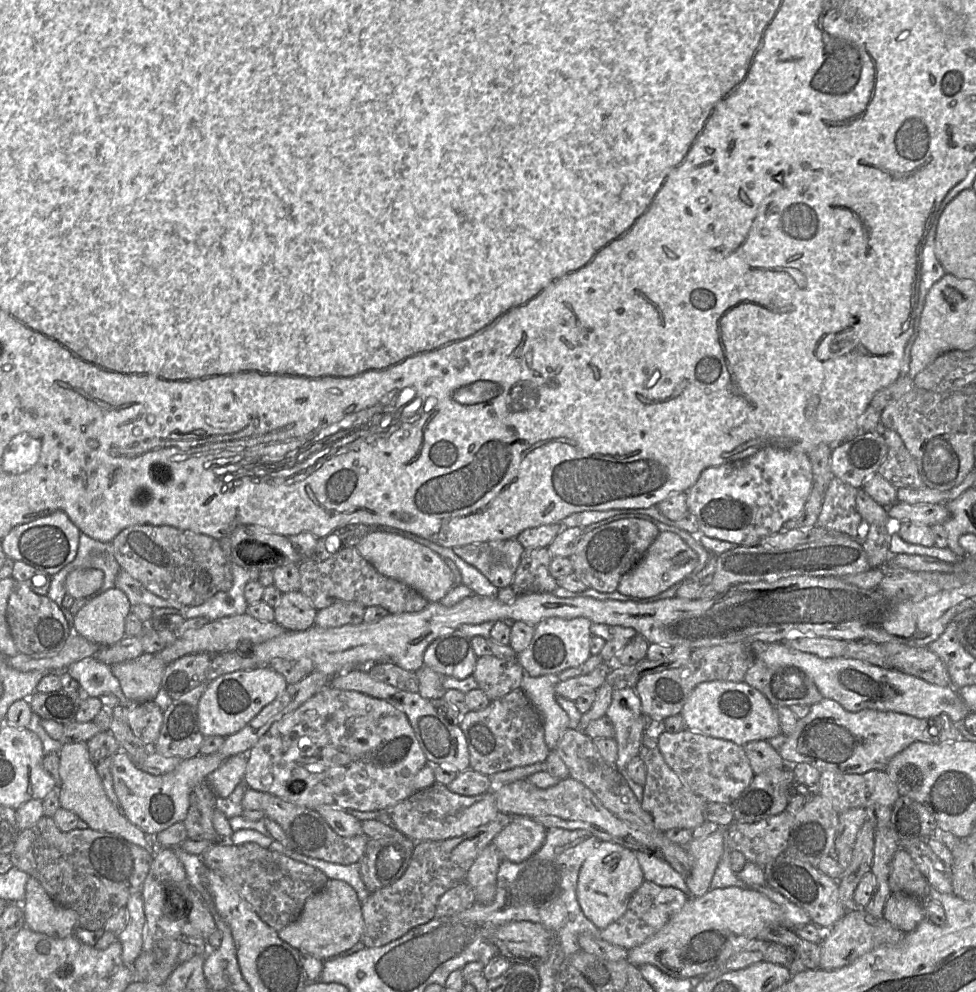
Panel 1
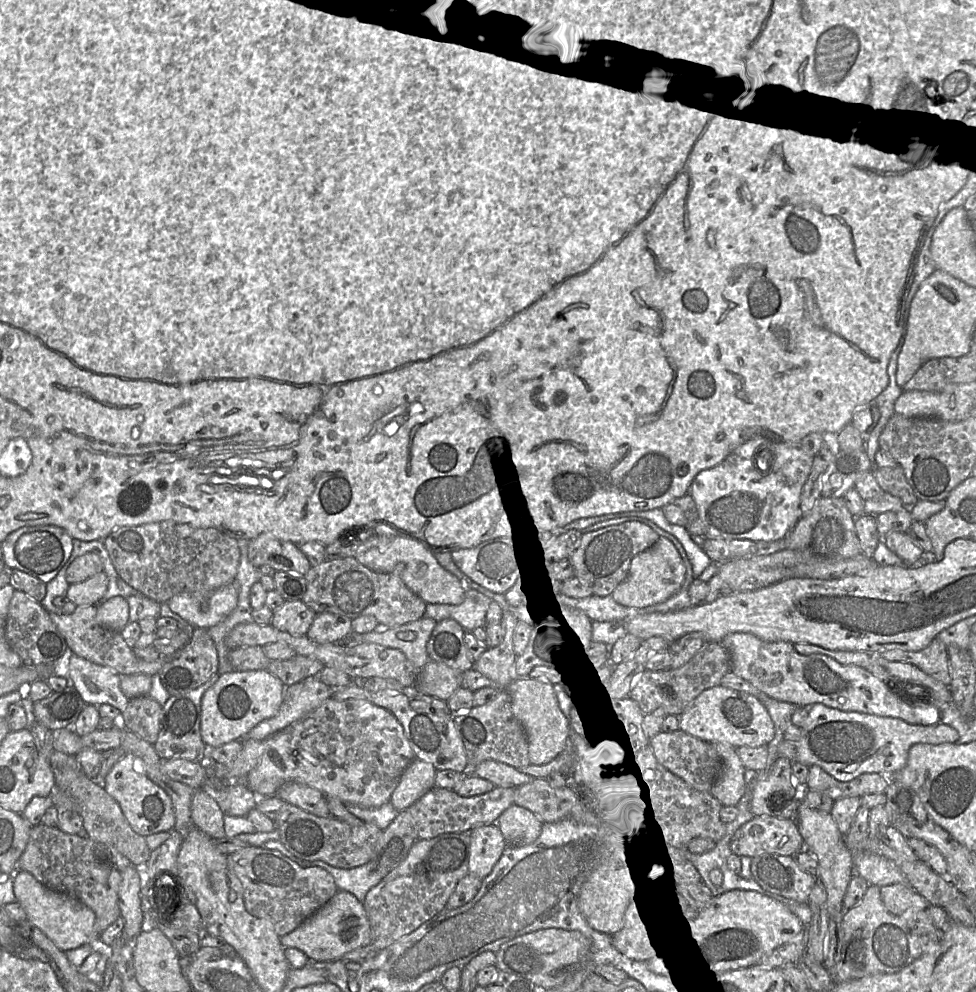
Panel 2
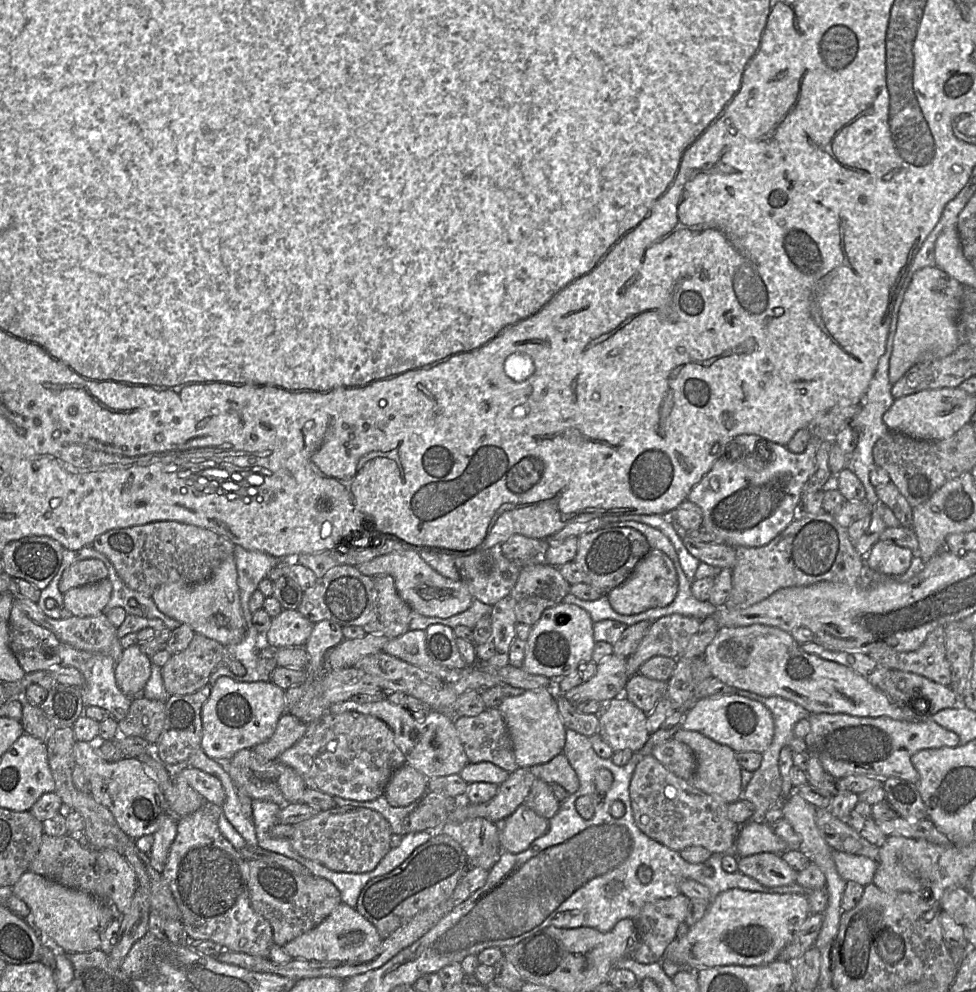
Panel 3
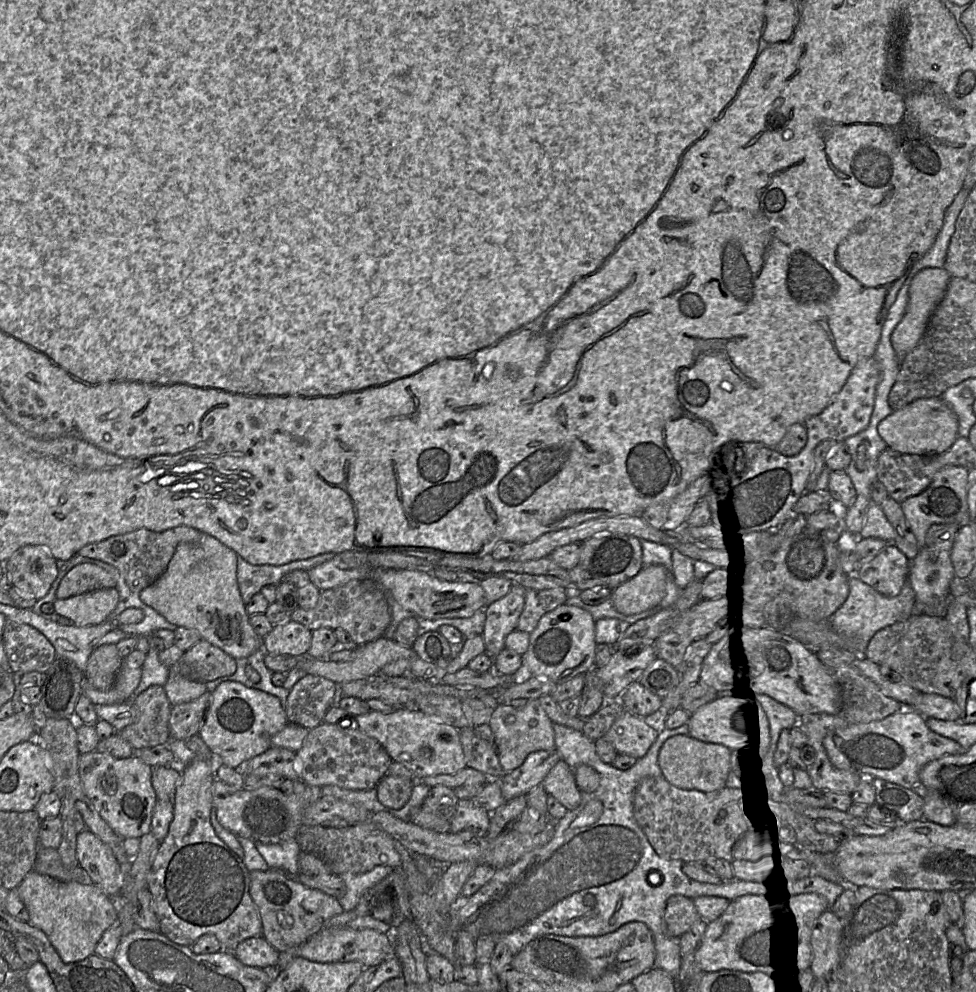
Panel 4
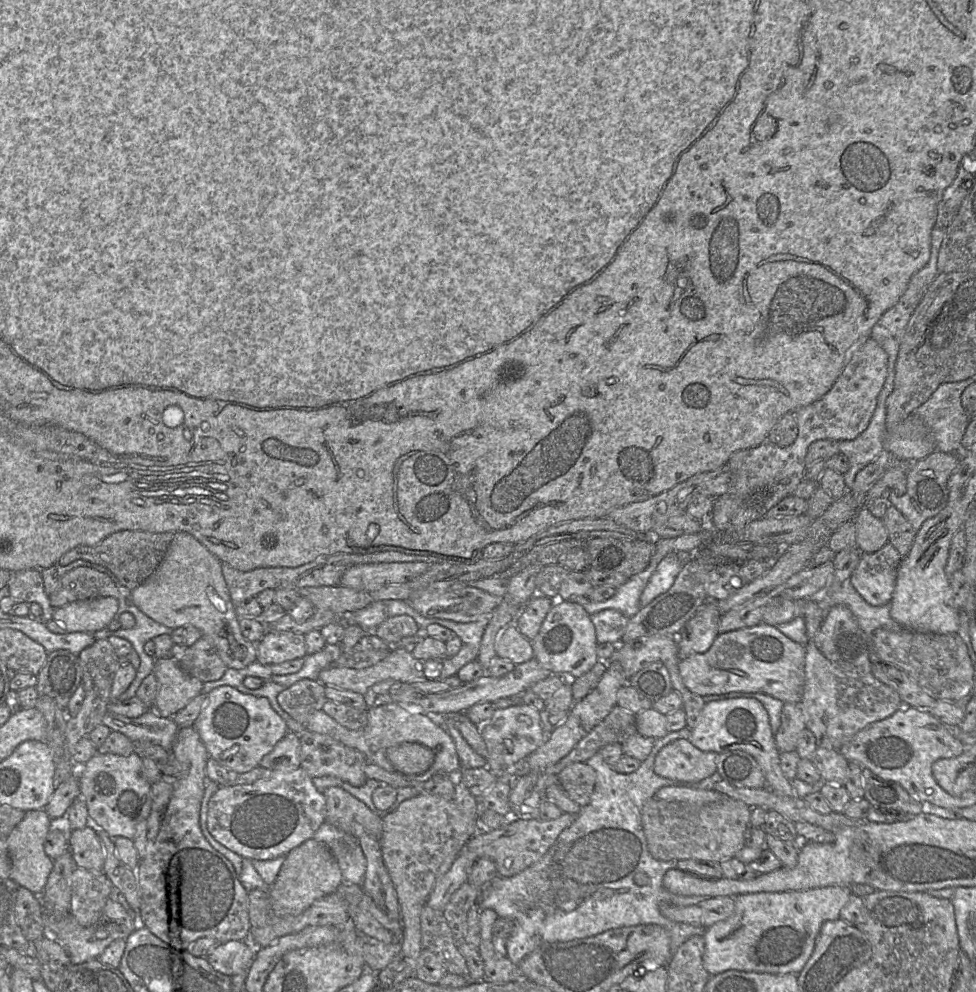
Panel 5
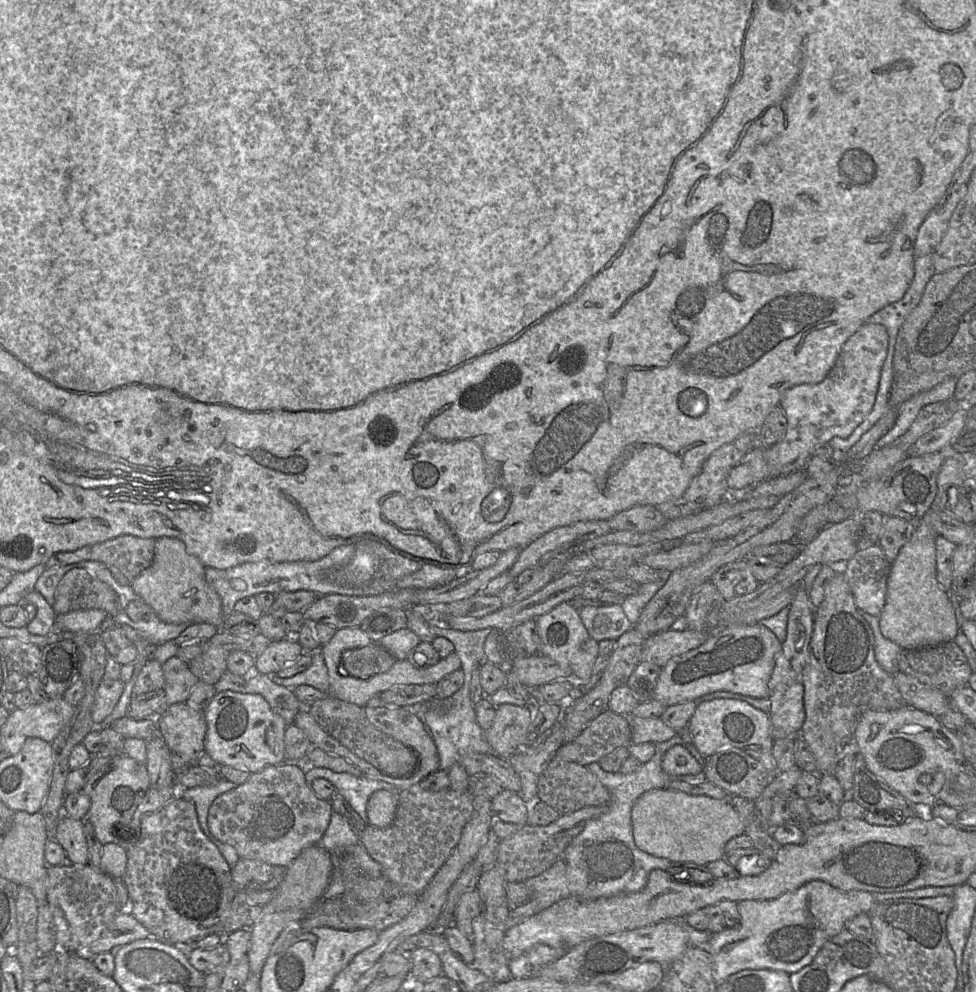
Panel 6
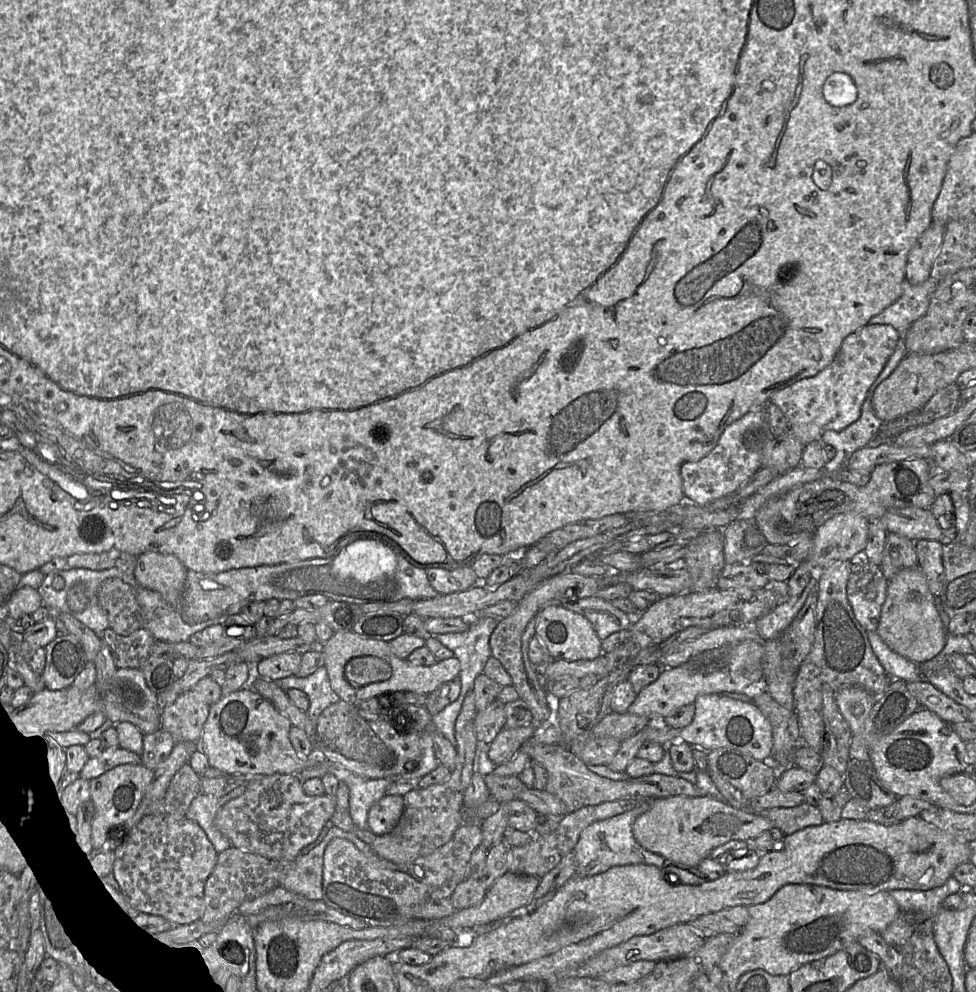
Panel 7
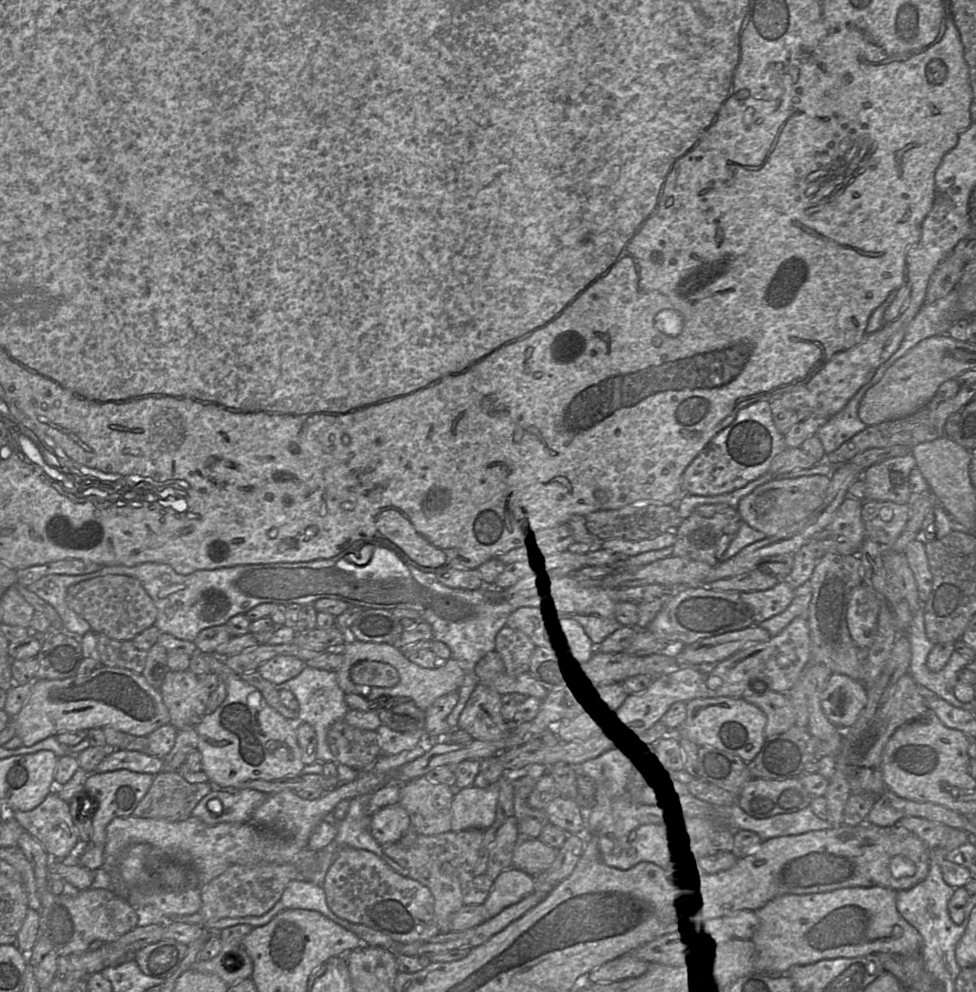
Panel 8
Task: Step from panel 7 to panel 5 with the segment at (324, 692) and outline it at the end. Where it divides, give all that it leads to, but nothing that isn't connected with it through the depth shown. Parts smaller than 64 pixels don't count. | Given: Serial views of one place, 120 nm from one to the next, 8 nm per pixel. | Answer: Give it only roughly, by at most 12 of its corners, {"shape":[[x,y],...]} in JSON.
{"shape":[[326,644],[307,654],[298,672],[272,674],[272,681],[289,687],[319,673],[341,654],[339,644]]}

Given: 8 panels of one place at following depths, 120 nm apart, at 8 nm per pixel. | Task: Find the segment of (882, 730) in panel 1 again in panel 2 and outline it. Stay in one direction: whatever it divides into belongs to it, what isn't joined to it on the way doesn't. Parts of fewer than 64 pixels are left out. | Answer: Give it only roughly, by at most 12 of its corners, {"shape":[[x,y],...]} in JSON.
{"shape":[[815,703],[796,760],[836,780],[888,777],[917,743],[957,743],[946,724]]}

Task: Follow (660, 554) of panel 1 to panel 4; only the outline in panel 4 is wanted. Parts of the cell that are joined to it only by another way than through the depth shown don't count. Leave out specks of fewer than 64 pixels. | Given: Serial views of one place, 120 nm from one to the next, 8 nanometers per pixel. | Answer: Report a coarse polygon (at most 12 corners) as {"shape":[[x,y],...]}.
{"shape":[[642,567],[611,592],[615,608],[637,614],[658,605],[670,571]]}

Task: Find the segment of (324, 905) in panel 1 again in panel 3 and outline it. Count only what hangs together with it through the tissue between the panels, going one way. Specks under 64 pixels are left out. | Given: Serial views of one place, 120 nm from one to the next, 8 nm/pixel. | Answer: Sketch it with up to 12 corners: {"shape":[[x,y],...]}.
{"shape":[[340,903],[282,948],[293,959],[370,958],[383,939]]}

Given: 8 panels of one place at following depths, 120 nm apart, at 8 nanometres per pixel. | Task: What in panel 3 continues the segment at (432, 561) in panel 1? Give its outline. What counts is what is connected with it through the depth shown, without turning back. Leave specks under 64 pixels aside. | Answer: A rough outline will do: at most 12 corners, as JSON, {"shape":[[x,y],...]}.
{"shape":[[397,550],[357,566],[390,575],[413,612],[449,618],[473,601],[417,550]]}

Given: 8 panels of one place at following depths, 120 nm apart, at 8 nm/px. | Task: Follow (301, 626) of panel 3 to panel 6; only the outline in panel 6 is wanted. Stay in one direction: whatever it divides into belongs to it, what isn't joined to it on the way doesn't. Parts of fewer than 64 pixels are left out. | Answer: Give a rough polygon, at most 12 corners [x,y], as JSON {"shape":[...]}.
{"shape":[[295,637],[271,641],[255,657],[259,673],[276,675],[304,651]]}

